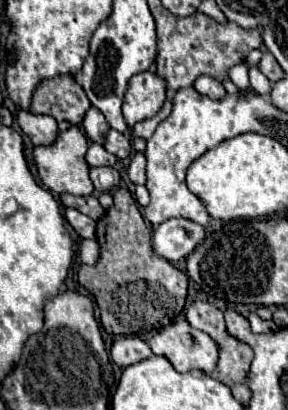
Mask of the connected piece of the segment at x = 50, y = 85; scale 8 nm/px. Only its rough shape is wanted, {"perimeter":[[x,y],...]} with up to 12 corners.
{"perimeter":[[72,75],[38,83],[34,115],[80,125],[90,101]]}

